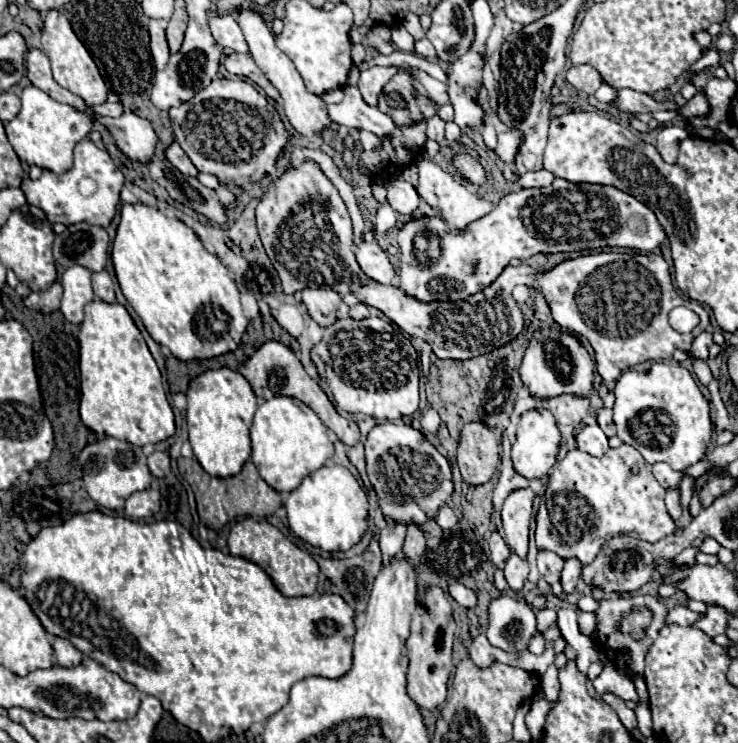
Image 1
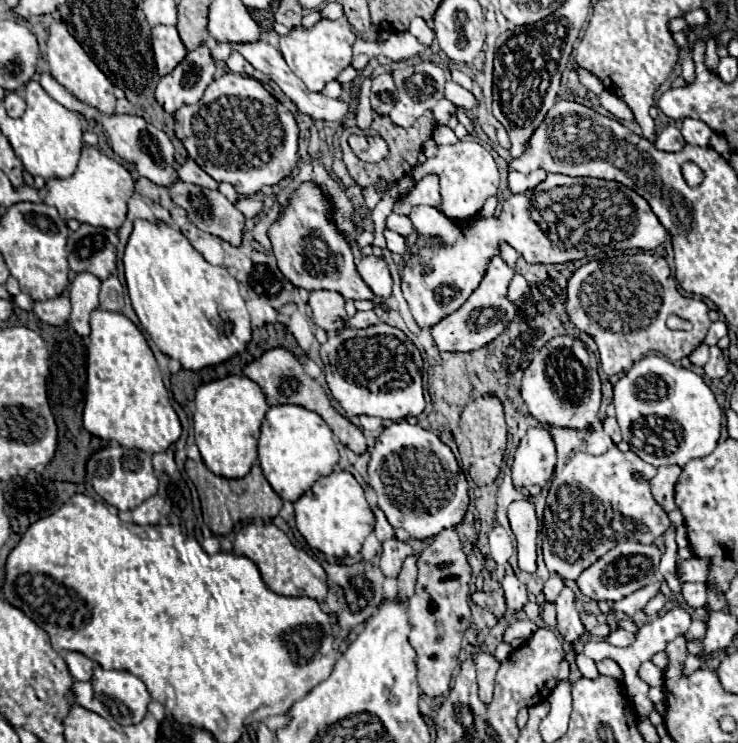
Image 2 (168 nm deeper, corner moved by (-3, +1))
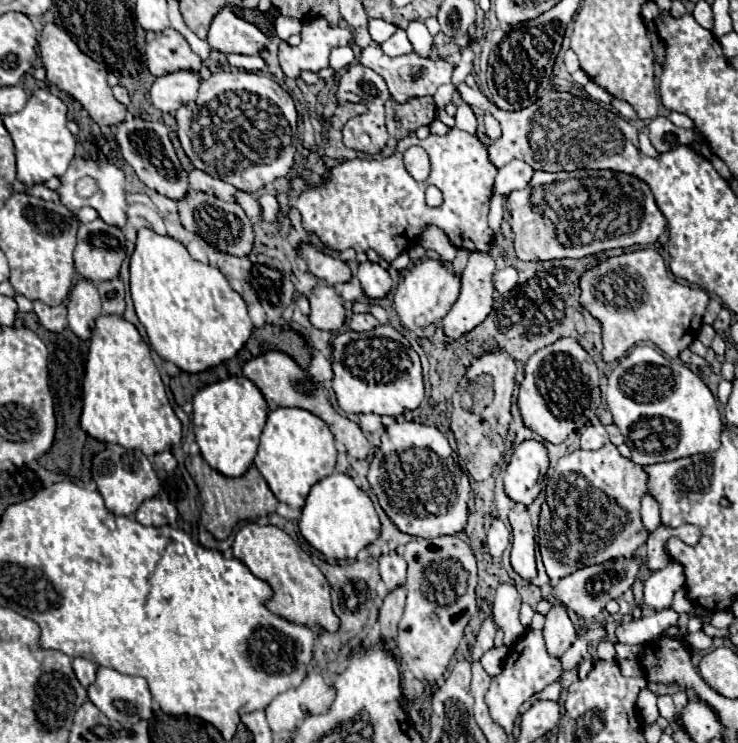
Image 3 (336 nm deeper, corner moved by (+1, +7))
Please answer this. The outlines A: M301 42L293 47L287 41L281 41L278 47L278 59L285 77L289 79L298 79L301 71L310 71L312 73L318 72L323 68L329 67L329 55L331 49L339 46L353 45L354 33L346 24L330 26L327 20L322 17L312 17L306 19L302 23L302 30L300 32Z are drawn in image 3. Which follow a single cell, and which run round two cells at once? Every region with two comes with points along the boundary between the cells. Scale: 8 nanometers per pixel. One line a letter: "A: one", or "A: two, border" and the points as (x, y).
A: one

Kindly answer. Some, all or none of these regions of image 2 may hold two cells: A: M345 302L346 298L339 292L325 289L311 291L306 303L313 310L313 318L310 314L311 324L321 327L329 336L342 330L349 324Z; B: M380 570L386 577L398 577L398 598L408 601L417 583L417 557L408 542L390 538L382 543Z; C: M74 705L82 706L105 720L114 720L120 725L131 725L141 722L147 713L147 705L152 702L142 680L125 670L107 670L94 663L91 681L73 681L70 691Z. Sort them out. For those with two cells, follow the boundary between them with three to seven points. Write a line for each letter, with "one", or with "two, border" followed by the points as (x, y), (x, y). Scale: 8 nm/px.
A: one
B: two, border (414, 554), (410, 554), (404, 559), (398, 576)
C: one

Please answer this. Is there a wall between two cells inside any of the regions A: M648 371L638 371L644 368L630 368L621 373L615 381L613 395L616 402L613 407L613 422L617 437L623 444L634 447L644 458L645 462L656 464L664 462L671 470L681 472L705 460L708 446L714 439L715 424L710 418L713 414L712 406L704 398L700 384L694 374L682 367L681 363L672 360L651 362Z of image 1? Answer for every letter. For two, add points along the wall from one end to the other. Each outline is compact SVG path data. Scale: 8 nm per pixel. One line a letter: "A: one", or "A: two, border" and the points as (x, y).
A: one

